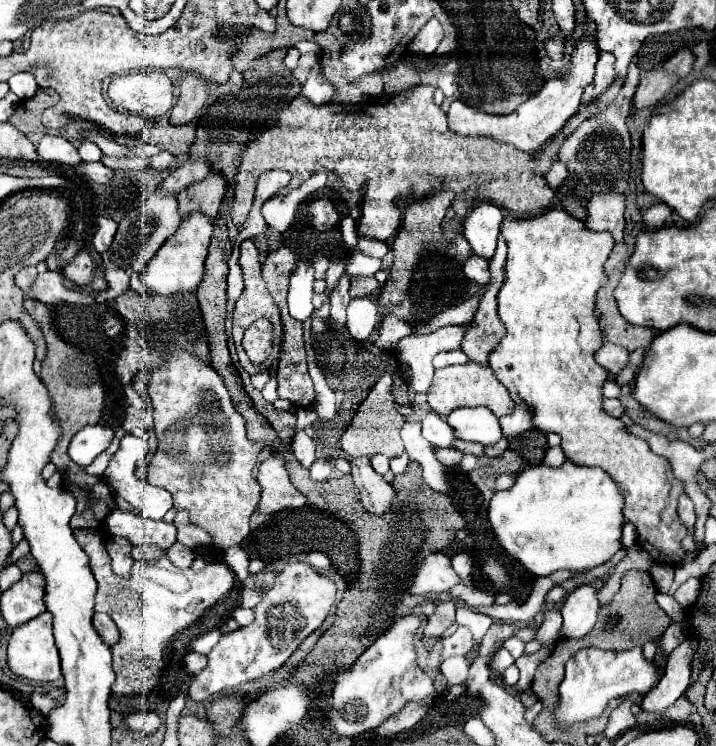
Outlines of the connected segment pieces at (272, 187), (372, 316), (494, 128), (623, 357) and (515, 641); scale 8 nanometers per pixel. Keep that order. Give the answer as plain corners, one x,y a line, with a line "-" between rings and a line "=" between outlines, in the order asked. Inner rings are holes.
266,172
258,178
258,188
256,188
256,198
254,198
254,206
250,210
250,220
264,220
262,216
262,204
272,198
280,188
284,188
284,184
290,182
290,174
288,172
=
356,298
348,306
348,332
354,340
366,340
376,326
376,304
370,298
=
584,38
576,44
576,52
572,54
570,66
564,74
564,78
554,78
550,82
544,84
544,88
530,96
524,104
520,104
512,114
506,116
494,116
494,114
486,114
478,108
472,108
468,104
464,104
462,100
454,100
450,104
448,110
448,128
454,134
462,134
462,136
484,136
484,138
492,138
496,142
502,144
510,144
522,152
536,152
546,140
550,140
554,134
558,134
564,126
564,122
574,116
578,112
580,106
580,96
584,92
584,88
592,82
594,78
594,66
598,62
598,50
596,50
596,42
592,38
=
606,344
604,348
600,348
596,352
596,362
600,362
600,366
604,366
610,374
618,374
626,364
628,364
628,350
614,346
614,344
=
508,638
508,642
504,642
504,648
514,656
514,658
520,658
524,654
524,640
520,638

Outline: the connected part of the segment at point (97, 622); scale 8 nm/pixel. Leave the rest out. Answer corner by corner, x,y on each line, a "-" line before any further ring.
96,612
94,618
92,618
92,622
94,622
96,632
100,634
100,638
102,638
108,646
114,646
114,644
120,640
120,632
118,632
114,620
112,620
108,614
98,614
98,612

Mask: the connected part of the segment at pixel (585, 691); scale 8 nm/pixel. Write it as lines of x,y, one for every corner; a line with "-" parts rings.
584,648
576,652
566,664
566,676
560,684
560,704
556,708
556,720
560,726
568,726
572,722
600,718
608,700
632,692
648,694
656,684
656,668
644,658
642,648
632,648
624,652

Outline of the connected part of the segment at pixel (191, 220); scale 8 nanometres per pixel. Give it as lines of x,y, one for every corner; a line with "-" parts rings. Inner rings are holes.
190,214
186,220
182,220
180,228
164,246
154,254
154,258
148,262
141,280
154,296
174,296
178,292
194,292
198,284
204,278
204,260
208,254
208,244
212,236
212,222
204,218
204,214

